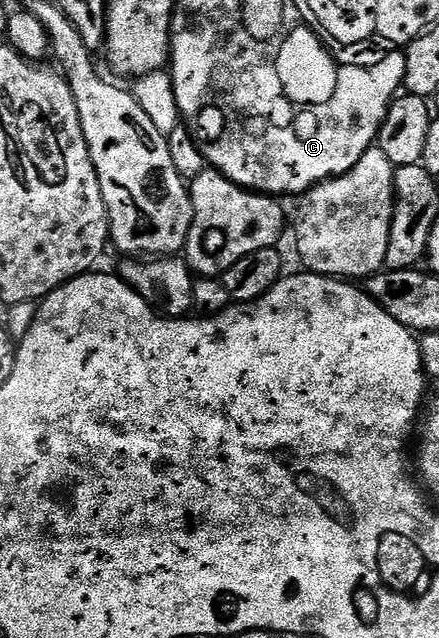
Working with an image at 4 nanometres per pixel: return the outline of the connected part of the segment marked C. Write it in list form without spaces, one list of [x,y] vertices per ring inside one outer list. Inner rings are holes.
[[[213,26],[209,28],[210,35],[182,35],[181,30],[173,30],[171,38],[177,41],[177,52],[170,53],[169,73],[173,78],[176,103],[179,104],[182,117],[197,116],[204,106],[209,105],[213,105],[221,113],[221,123],[218,124],[217,130],[221,133],[222,142],[211,143],[210,151],[208,150],[207,162],[212,169],[224,171],[225,166],[234,166],[235,169],[245,173],[246,189],[266,196],[282,196],[281,194],[301,196],[312,190],[319,182],[326,182],[329,178],[338,178],[341,174],[346,174],[369,151],[369,147],[378,141],[378,134],[388,114],[389,106],[398,97],[405,80],[405,55],[401,50],[389,51],[382,64],[374,69],[342,69],[340,75],[335,76],[329,100],[321,100],[321,104],[315,104],[297,100],[289,94],[279,72],[281,54],[265,54],[265,46],[269,46],[269,40],[255,40],[255,44],[251,48],[245,48],[241,54],[229,54],[229,50],[239,52],[241,46],[233,48],[227,42],[213,42],[211,38]],[[219,73],[244,84],[230,85],[219,76]],[[272,98],[277,98],[277,111],[274,114],[270,114],[265,106],[257,106],[257,102],[269,102]],[[264,158],[265,171],[257,178],[257,173],[261,170],[257,162],[263,161]]]

